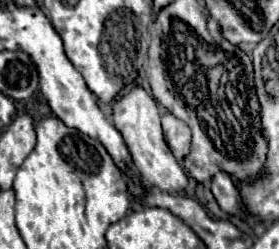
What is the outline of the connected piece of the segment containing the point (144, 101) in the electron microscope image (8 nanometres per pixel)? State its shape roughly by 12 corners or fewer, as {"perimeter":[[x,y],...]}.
{"perimeter":[[143,86],[113,102],[113,122],[149,186],[179,192],[187,176],[163,140]]}

